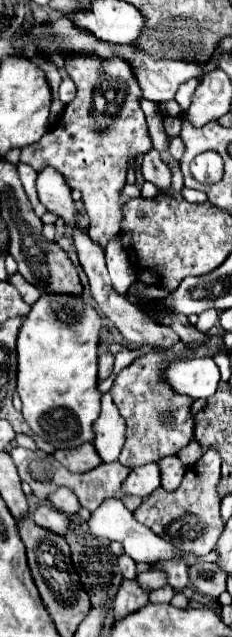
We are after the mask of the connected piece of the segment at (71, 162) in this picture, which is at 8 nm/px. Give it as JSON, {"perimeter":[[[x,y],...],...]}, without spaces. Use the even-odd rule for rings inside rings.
{"perimeter":[[[68,51],[64,57],[64,69],[76,83],[78,93],[74,101],[64,107],[58,123],[42,135],[38,145],[22,149],[20,163],[26,163],[36,171],[50,165],[64,175],[70,189],[80,189],[90,217],[88,233],[96,243],[106,247],[108,239],[120,233],[120,193],[126,185],[128,157],[152,149],[146,117],[140,109],[142,89],[132,65],[122,57],[100,59],[96,53]]]}

